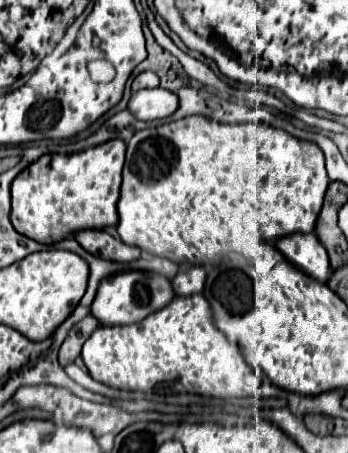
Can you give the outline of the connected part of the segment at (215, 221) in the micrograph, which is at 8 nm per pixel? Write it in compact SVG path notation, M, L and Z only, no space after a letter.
M190 115L178 121L170 121L152 129L144 129L134 133L134 137L128 141L126 149L126 165L124 165L124 179L122 179L122 191L120 191L120 201L118 201L118 235L122 241L128 245L138 245L140 249L152 253L152 255L162 255L166 259L172 259L174 263L180 265L216 265L222 261L224 255L236 253L242 249L242 237L256 237L262 241L274 241L280 237L286 237L290 233L310 233L314 229L316 217L322 207L324 193L328 189L328 175L324 167L324 153L314 145L312 141L302 141L292 137L290 133L282 129L274 129L266 123L240 123L240 125L230 125L230 123L218 123L212 121L206 115Z

